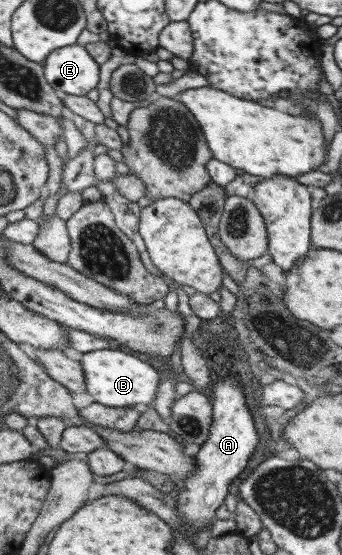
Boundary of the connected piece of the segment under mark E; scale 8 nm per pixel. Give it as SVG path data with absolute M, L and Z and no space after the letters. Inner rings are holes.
M79 44L51 51L41 65L51 88L68 95L85 96L99 80L99 64Z

